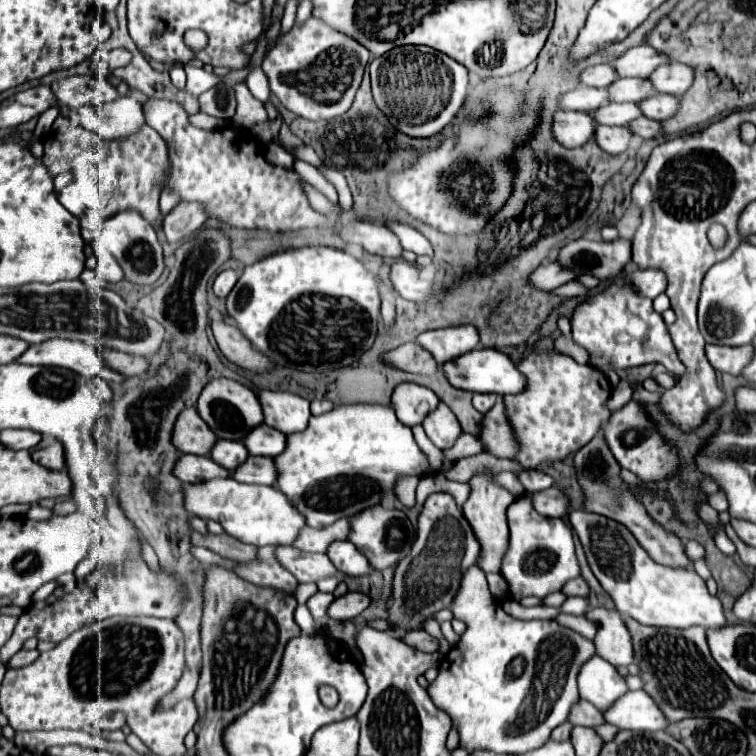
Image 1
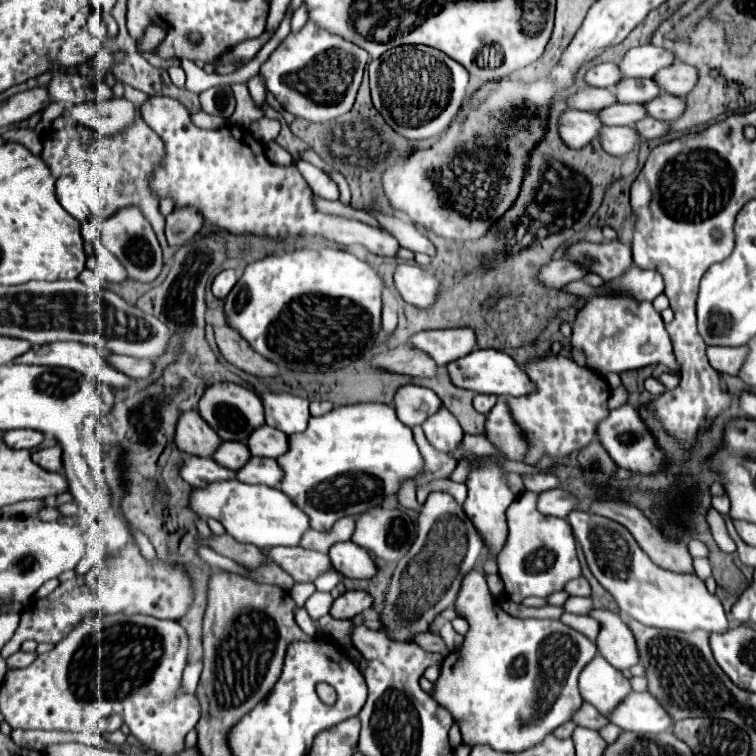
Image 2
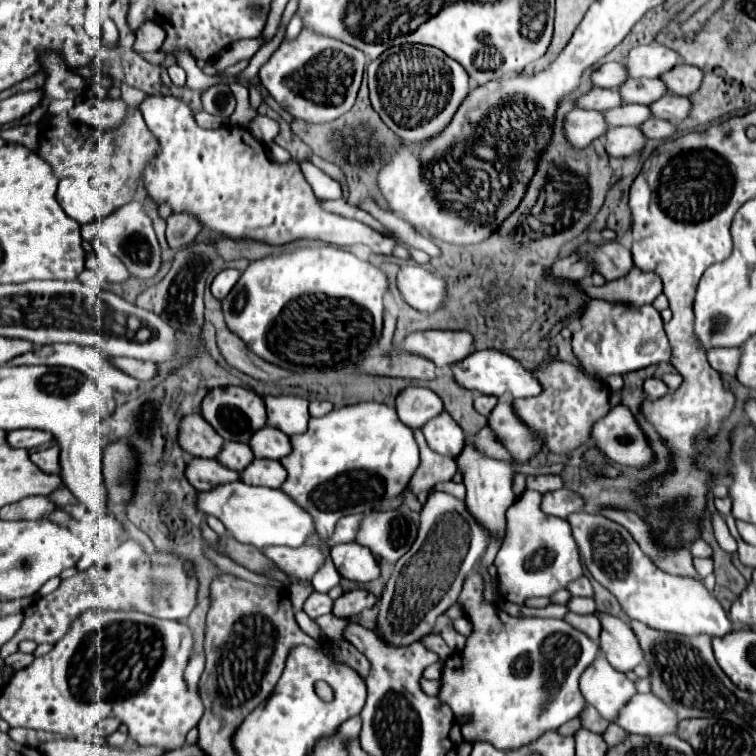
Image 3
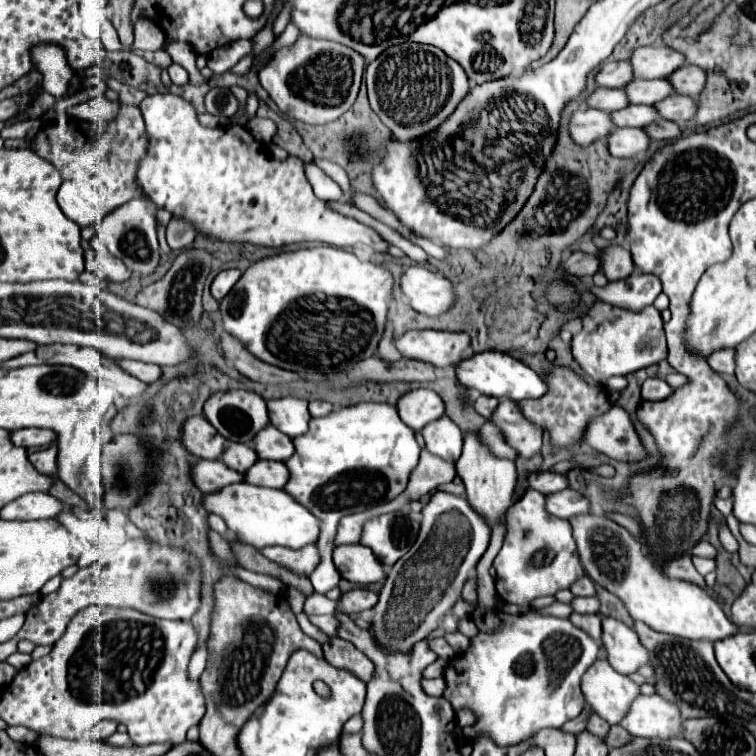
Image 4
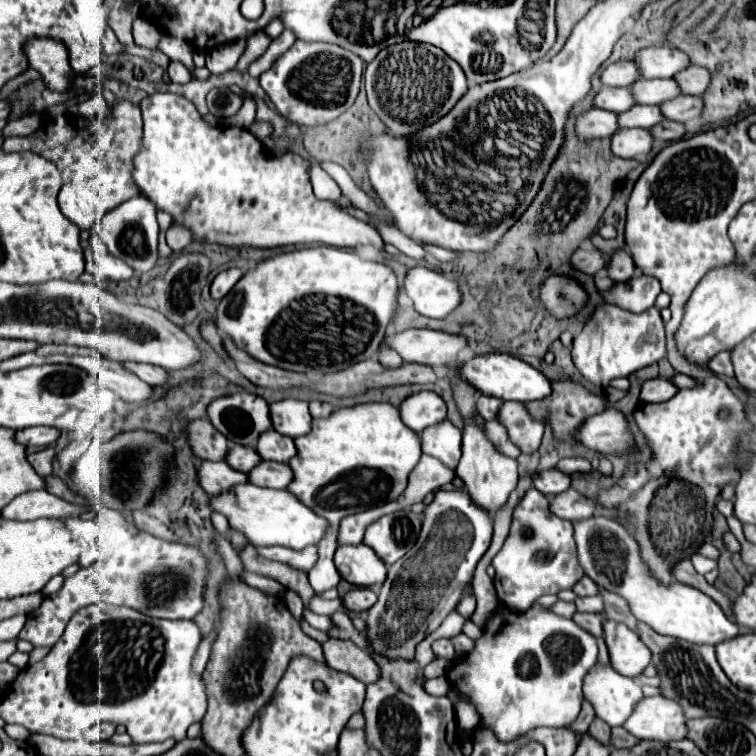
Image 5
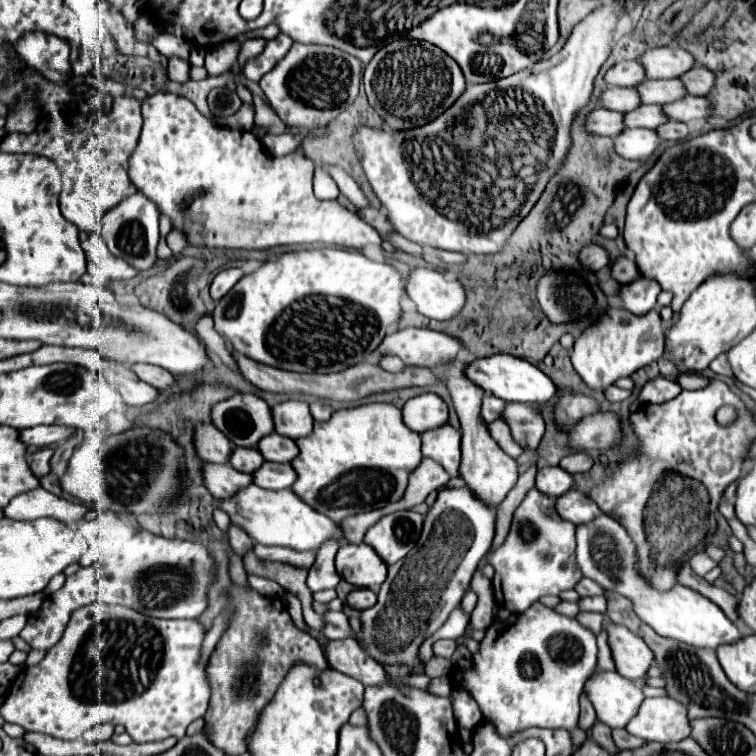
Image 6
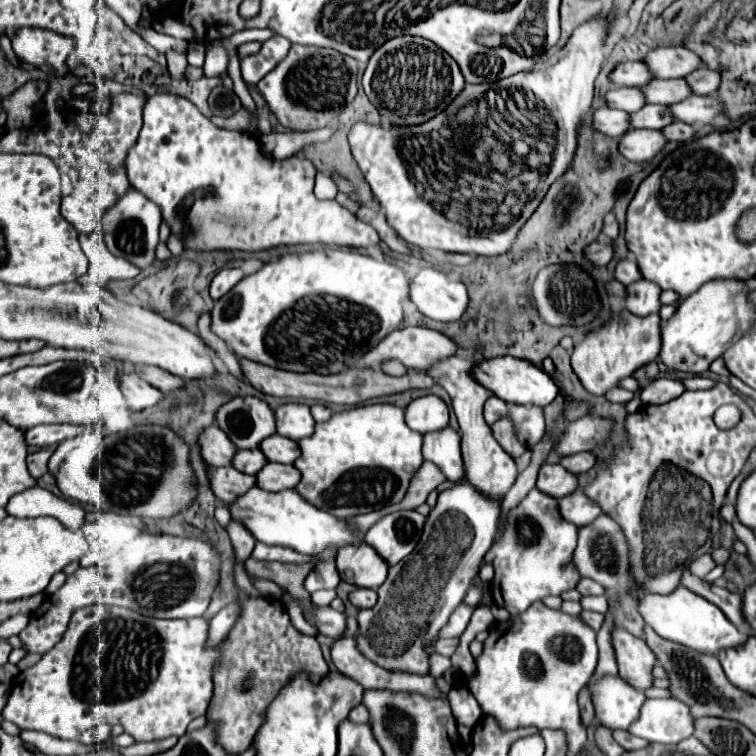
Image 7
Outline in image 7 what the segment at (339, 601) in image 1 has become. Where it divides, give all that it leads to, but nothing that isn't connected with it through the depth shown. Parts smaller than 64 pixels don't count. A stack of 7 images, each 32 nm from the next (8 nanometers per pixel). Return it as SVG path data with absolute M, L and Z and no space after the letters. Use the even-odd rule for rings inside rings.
M356 588L354 592L350 592L350 596L348 596L348 600L350 600L350 604L352 606L356 606L356 608L372 608L374 604L376 604L376 600L378 600L378 594L374 592L374 590L366 590L366 588Z

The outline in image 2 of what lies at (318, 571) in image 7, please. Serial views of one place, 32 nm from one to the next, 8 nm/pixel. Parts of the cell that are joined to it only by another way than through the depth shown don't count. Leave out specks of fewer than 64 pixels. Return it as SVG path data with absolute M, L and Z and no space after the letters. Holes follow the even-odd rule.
M384 404L338 406L324 416L310 418L308 428L300 436L288 438L288 452L276 462L284 468L280 490L310 518L314 530L328 530L342 516L360 516L372 506L378 506L382 496L396 494L402 480L416 476L424 468L412 430L398 420L392 406ZM326 572L326 574L320 576L314 584L316 584L316 588L318 588L320 592L330 592L338 582L340 582L340 576L338 576L336 572Z

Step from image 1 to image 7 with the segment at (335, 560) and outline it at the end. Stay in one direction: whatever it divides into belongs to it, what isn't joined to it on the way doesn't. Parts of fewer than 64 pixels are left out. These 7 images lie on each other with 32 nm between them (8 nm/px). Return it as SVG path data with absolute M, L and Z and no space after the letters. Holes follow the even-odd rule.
M348 544L336 554L336 568L344 582L378 590L388 574L388 564L368 544Z

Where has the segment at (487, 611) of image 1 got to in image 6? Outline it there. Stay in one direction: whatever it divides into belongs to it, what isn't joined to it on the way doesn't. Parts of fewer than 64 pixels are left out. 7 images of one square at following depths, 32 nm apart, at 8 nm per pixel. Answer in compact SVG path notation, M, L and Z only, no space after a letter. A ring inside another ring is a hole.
M536 602L520 616L510 616L506 620L494 618L486 628L486 636L480 640L480 650L472 654L470 668L454 668L452 682L460 684L478 704L484 720L496 724L496 730L502 736L512 736L512 732L522 732L526 728L566 728L572 730L574 751L584 742L586 732L582 732L578 724L580 712L580 694L586 678L596 668L596 636L580 626L574 618L562 616L552 608Z

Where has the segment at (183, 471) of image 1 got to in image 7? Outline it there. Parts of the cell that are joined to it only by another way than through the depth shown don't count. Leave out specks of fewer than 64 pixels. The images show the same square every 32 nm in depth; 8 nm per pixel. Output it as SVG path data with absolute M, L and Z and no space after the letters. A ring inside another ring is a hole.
M208 466L208 478L210 478L210 488L216 492L216 498L220 502L234 502L240 494L250 490L256 484L254 476L240 474L236 468L212 468Z

